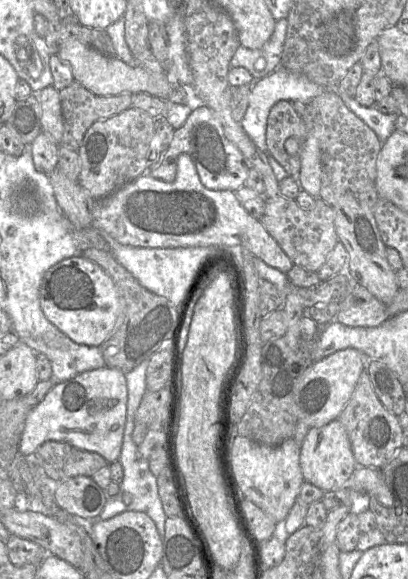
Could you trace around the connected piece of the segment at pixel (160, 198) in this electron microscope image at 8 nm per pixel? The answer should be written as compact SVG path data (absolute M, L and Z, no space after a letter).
M187 154L177 158L177 174L172 182L145 173L121 187L109 197L96 201L92 209L92 227L106 233L122 245L146 248L216 247L215 253L242 248L267 265L287 273L294 265L278 242L268 233L260 219L251 216L239 202L236 192L213 190L201 182L197 168Z

